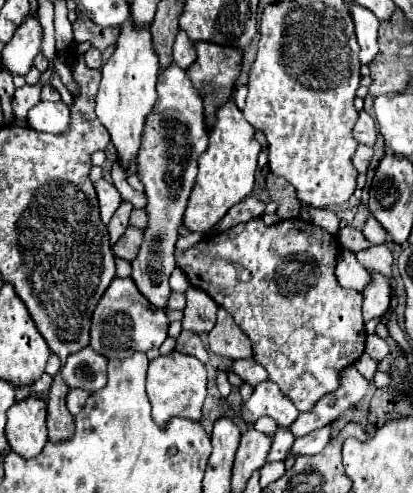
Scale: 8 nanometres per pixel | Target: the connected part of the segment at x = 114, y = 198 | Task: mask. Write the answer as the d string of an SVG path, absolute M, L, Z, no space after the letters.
M100 178L98 182L94 182L94 188L96 188L96 194L98 194L98 200L100 200L100 216L102 216L102 222L108 224L112 214L116 212L116 208L120 206L122 198L120 198L120 192L116 190L116 186L104 178Z

